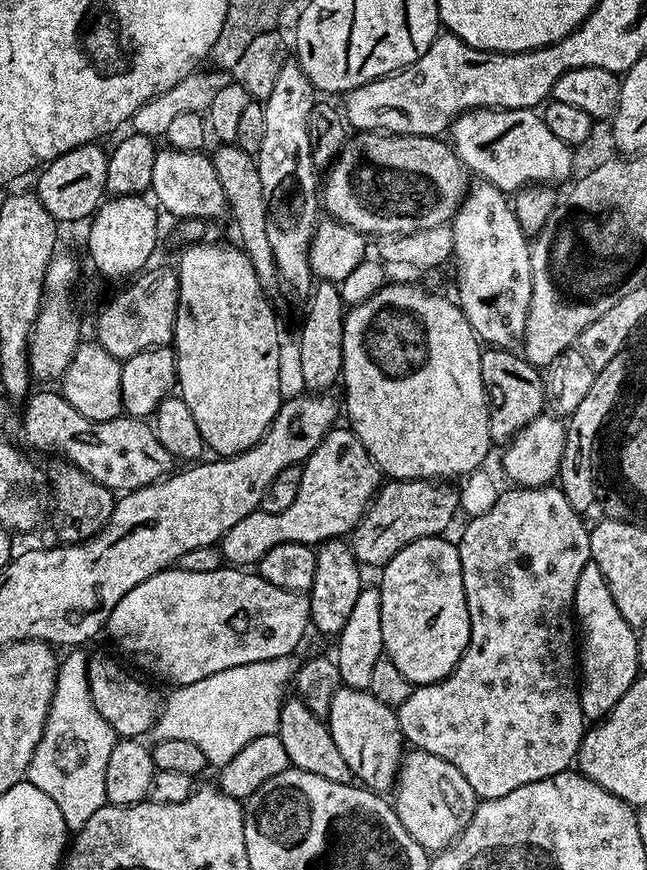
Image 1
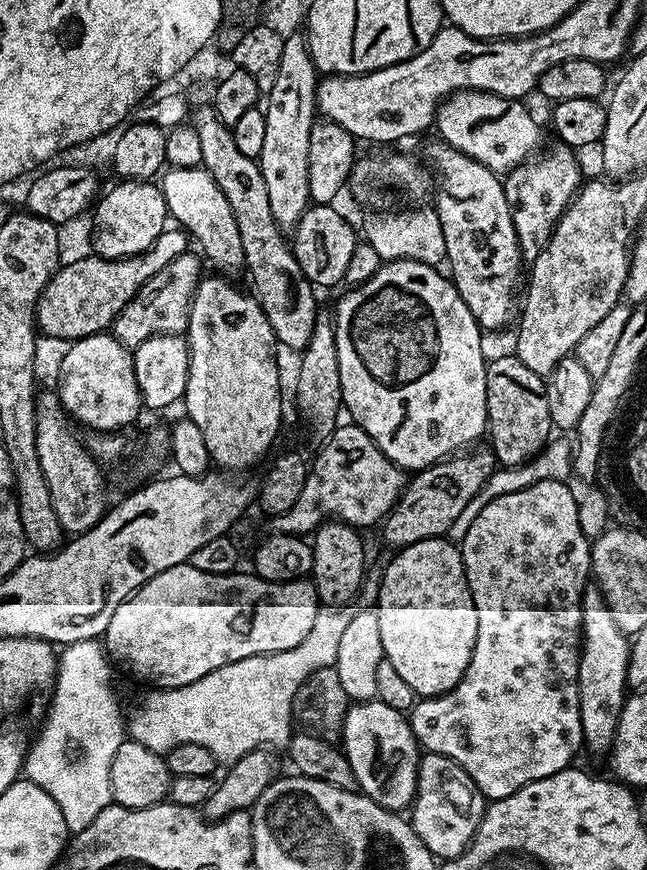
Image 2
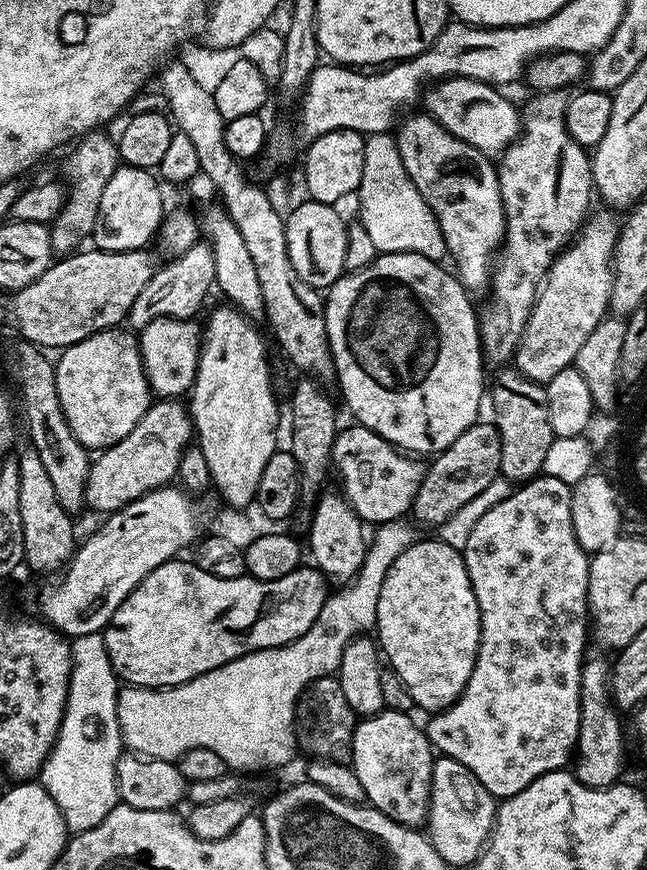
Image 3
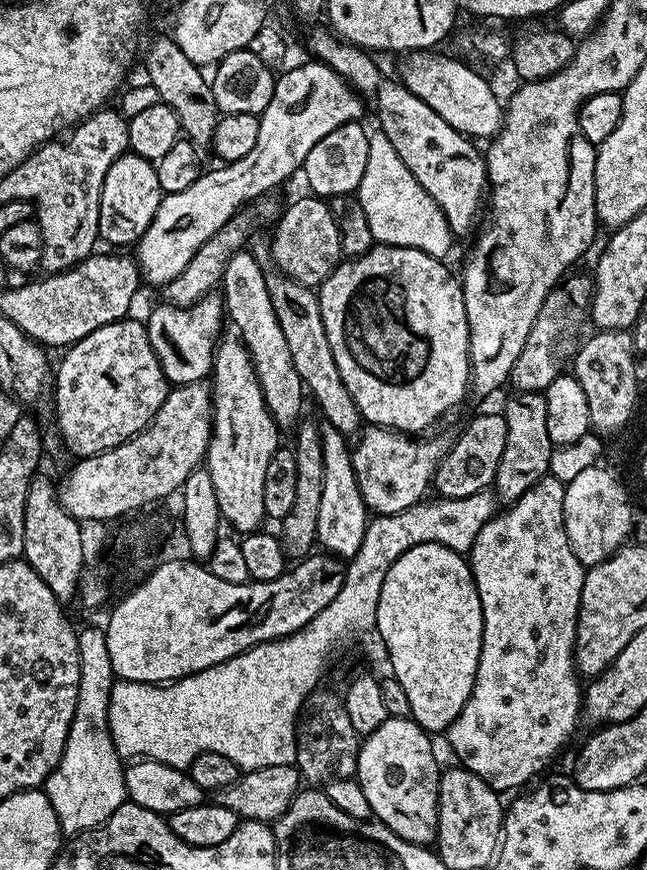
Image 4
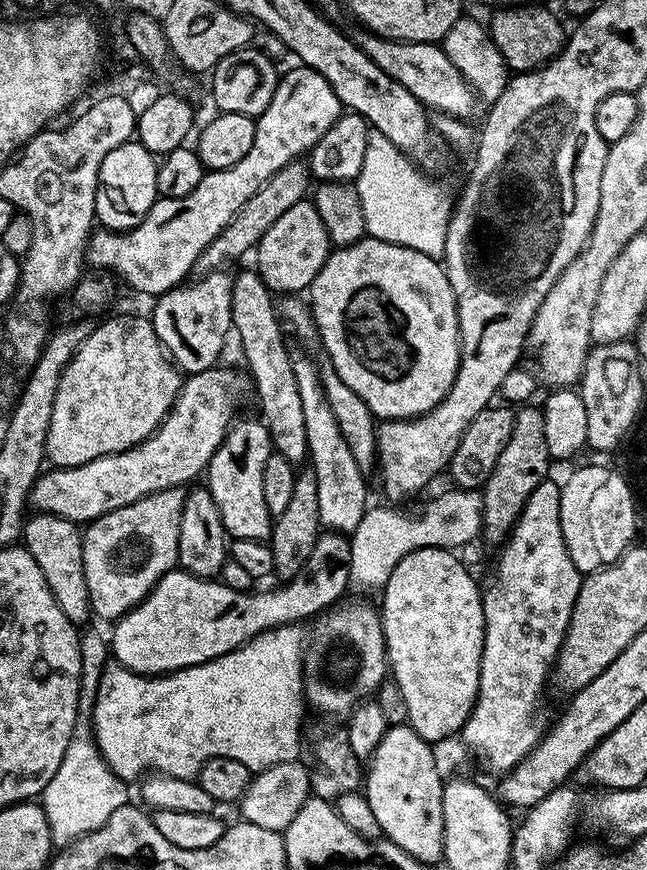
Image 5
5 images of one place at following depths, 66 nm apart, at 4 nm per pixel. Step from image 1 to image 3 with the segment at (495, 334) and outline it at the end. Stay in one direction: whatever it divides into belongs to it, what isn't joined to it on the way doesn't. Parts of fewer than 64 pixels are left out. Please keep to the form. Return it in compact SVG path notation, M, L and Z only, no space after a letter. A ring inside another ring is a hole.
M433 116L403 117L402 123L395 129L396 145L402 158L402 166L414 182L418 194L426 198L438 226L442 230L447 255L456 263L455 275L469 293L476 294L479 288L487 289L494 271L494 257L504 242L504 207L502 194L498 186L498 168L495 163L474 146L462 142L450 130L443 128Z

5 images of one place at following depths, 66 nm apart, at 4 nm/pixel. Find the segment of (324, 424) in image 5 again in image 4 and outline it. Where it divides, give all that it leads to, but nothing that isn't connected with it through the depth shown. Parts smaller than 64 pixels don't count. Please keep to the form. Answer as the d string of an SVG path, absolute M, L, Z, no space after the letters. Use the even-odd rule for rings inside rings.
M327 426L320 428L320 438L323 477L316 542L327 555L347 562L354 554L358 554L358 546L362 546L362 538L368 529L370 513L358 490L358 480L352 466L349 441L338 430Z

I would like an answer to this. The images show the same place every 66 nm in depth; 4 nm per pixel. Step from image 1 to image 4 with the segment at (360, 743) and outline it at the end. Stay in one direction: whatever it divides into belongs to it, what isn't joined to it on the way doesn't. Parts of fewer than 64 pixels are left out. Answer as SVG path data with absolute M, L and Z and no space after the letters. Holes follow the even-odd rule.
M394 717L382 722L369 736L363 737L355 779L366 793L366 802L370 802L373 817L379 823L398 834L406 842L425 846L431 845L436 838L438 826L438 798L440 797L441 765L436 765L436 752L432 749L433 737L425 732L411 718Z

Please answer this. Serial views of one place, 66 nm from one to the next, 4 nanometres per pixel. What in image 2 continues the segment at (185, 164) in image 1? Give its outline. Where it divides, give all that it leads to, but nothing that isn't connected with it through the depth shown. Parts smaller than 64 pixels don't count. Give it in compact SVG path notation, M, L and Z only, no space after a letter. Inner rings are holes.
M203 166L169 167L159 177L158 187L164 196L169 217L188 233L195 247L202 253L203 259L207 263L209 260L216 267L213 269L217 273L232 274L228 272L241 271L244 268L242 234L238 234L238 222L234 218L234 210L230 210L230 202L226 202L226 194L222 194L218 182L214 182L214 178Z

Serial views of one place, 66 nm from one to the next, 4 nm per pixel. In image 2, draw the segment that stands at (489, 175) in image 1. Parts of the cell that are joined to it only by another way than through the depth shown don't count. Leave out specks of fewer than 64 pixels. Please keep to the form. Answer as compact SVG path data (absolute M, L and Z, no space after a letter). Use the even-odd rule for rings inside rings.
M453 92L437 108L434 128L440 131L437 132L439 139L454 146L454 150L466 154L471 160L482 162L482 166L491 172L507 174L525 163L540 144L540 128L526 105L489 92Z

